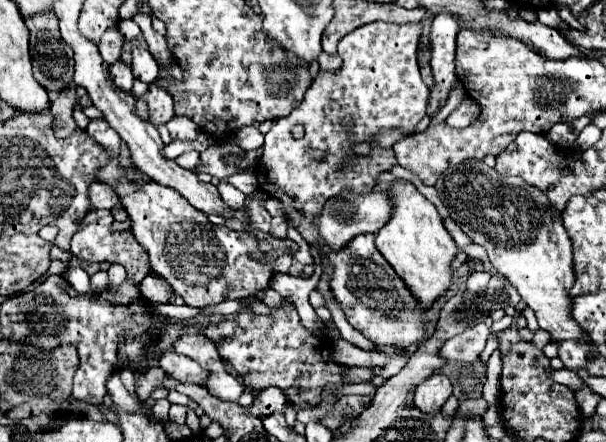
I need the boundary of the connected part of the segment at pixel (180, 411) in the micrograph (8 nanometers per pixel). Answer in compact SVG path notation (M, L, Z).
M172 405L170 407L170 421L178 423L178 425L184 425L186 423L186 413L188 413L186 405Z

